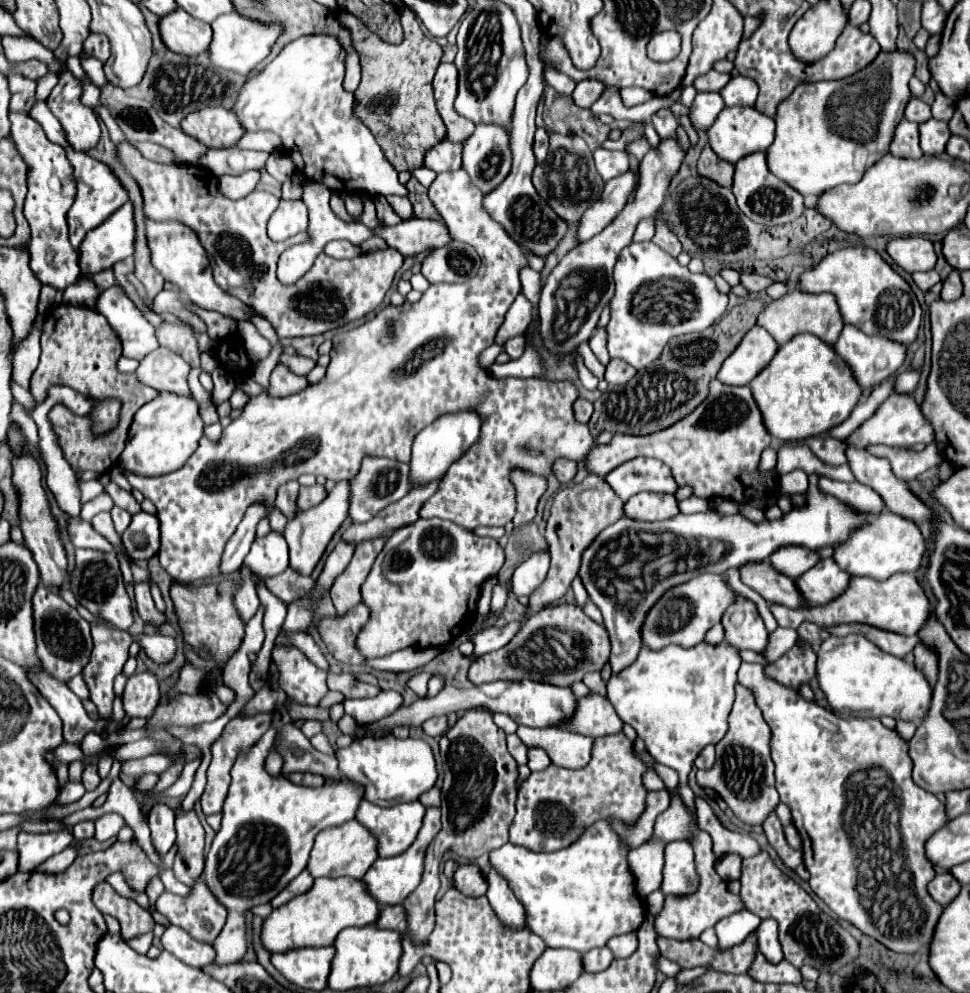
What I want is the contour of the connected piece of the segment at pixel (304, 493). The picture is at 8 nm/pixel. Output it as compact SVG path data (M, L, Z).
M314 484L314 486L308 486L308 488L300 488L298 510L310 510L310 508L318 506L326 496L328 496L328 492L320 484Z

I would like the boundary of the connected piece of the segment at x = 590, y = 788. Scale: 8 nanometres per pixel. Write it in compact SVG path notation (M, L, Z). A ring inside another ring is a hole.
M620 732L598 736L592 746L592 760L580 770L550 764L542 772L532 772L518 790L516 818L510 826L510 842L536 852L568 848L582 832L598 820L616 818L636 822L644 808L644 774L648 766L636 756L632 742Z

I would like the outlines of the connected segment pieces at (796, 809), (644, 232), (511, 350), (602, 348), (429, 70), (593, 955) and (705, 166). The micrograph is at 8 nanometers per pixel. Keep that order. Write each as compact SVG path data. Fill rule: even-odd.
M742 664L742 672L738 672L738 682L754 690L756 704L758 704L758 708L762 710L764 720L766 720L768 726L772 728L772 744L770 744L770 746L772 746L774 764L776 764L776 790L778 790L778 794L780 794L780 802L788 804L790 810L792 810L792 824L796 826L796 830L798 830L798 834L800 834L800 838L802 838L804 866L806 866L806 870L810 872L810 888L814 890L814 894L818 894L818 896L820 896L820 898L822 898L822 900L824 900L824 902L826 902L826 904L828 904L828 906L840 916L840 918L852 922L852 924L854 924L856 928L860 928L864 934L876 938L878 942L882 942L884 946L888 946L888 948L894 950L894 952L916 952L920 946L928 946L928 942L930 942L930 938L932 938L932 930L934 930L934 926L936 926L936 922L938 922L938 918L940 918L940 906L936 906L936 902L932 902L932 898L928 898L928 892L926 892L926 884L934 878L934 868L932 868L932 864L930 864L930 862L926 860L926 856L924 856L924 842L928 840L930 834L934 834L934 832L938 830L938 826L944 826L944 822L946 822L948 818L946 818L944 804L940 804L940 800L938 800L934 794L928 794L926 790L918 788L918 786L912 782L912 760L910 760L910 756L908 756L908 744L906 744L906 740L902 740L902 738L898 736L896 730L886 728L878 718L862 718L862 720L860 720L860 718L842 718L842 716L836 716L834 712L828 712L828 710L816 706L814 702L806 702L806 700L800 696L800 692L796 692L796 690L792 690L792 688L788 688L788 686L780 686L778 682L766 678L766 676L764 676L764 666L762 666L762 664ZM896 812L898 812L898 828L900 828L900 836L902 836L904 870L912 876L914 892L916 892L916 900L918 900L922 912L926 914L926 922L918 928L918 934L906 934L906 936L902 936L902 938L892 938L892 936L878 934L876 924L870 920L870 912L860 904L860 894L858 894L858 890L856 890L856 886L858 886L856 856L852 854L852 844L850 844L850 838L848 838L848 836L850 836L850 826L872 824L872 822L878 822L878 820L896 820Z
M644 218L642 219L635 230L634 236L633 236L633 242L645 242L650 241L655 234L655 224L654 224L654 218Z
M520 334L520 336L514 336L514 338L504 342L504 352L510 358L520 358L524 354L524 346L526 346L526 342L524 342L524 336Z
M598 328L594 332L594 336L588 340L588 344L602 364L610 362L610 356L608 356L608 350L606 350L606 328Z
M402 8L400 12L400 22L404 24L404 42L398 46L380 40L352 14L348 16L346 12L338 12L338 20L350 30L352 44L360 54L362 64L362 82L354 92L354 116L370 128L386 160L398 172L420 168L424 150L436 146L446 136L446 126L436 112L432 94L432 78L442 56L440 46L420 30L416 16L408 8Z
M606 946L582 954L584 972L600 972L600 970L606 970L612 964L612 960L614 960L614 956L612 956L612 952Z
M706 146L698 158L698 174L704 178L714 180L720 186L730 188L732 186L732 176L734 176L734 166L720 160L710 146Z

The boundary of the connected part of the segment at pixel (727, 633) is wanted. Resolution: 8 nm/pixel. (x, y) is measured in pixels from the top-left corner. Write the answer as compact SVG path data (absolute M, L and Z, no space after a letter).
M738 596L738 602L734 602L722 618L722 626L724 626L724 642L728 642L730 646L738 648L738 650L754 650L754 652L762 652L766 642L768 642L768 632L764 628L764 622L756 610L756 604L750 602L744 596Z

